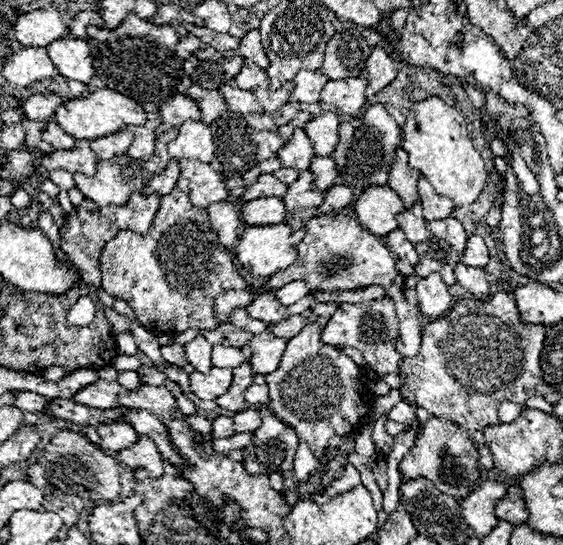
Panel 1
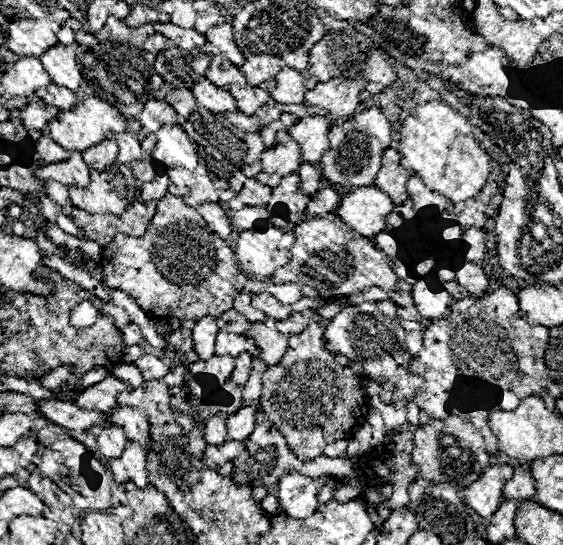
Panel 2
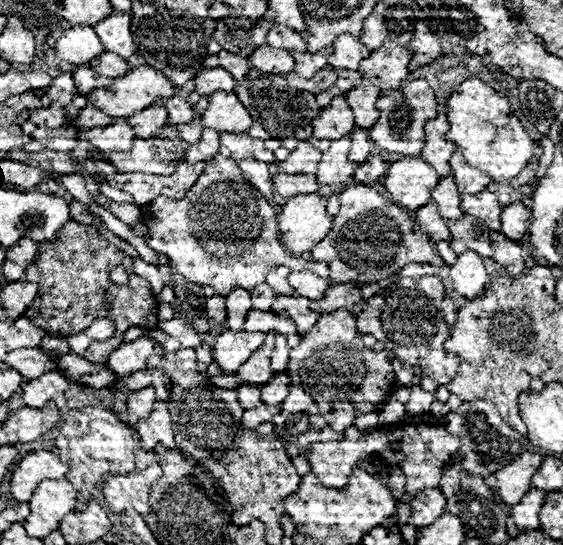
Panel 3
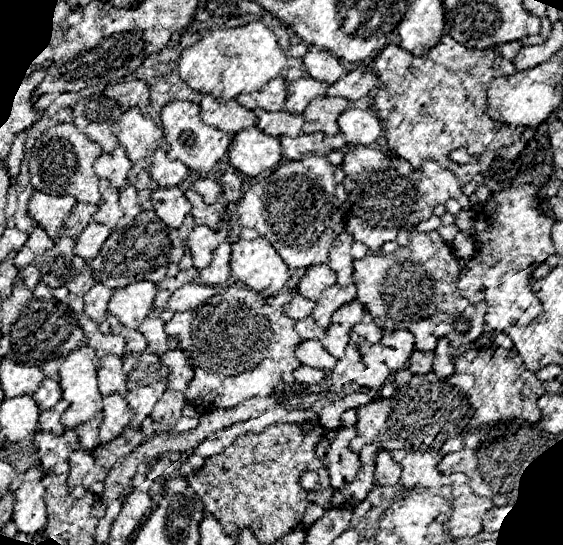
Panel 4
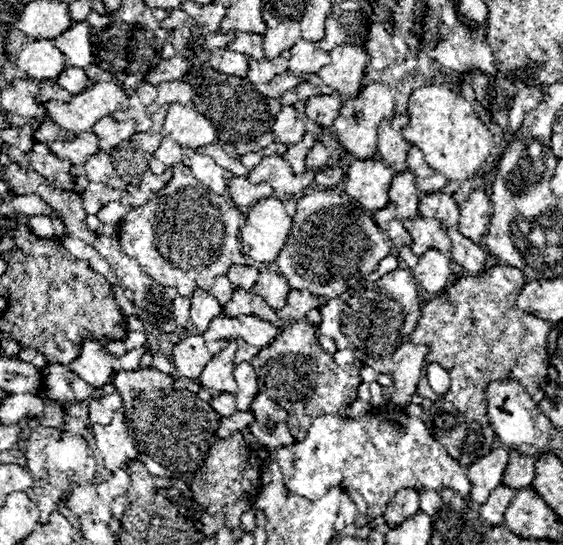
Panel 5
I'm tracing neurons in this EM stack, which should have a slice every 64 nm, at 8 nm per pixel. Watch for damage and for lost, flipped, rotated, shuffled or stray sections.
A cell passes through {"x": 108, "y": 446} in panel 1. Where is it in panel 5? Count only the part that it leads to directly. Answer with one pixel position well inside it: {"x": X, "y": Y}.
{"x": 101, "y": 410}

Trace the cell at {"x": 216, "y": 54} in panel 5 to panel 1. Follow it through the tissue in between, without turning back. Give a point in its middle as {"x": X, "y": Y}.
{"x": 243, "y": 102}

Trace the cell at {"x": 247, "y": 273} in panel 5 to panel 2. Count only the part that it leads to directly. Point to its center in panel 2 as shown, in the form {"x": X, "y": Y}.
{"x": 243, "y": 304}

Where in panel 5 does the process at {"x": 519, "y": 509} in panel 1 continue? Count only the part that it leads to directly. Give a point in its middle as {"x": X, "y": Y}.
{"x": 520, "y": 473}

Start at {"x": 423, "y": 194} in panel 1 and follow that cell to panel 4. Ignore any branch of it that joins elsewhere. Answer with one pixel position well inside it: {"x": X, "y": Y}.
{"x": 272, "y": 97}

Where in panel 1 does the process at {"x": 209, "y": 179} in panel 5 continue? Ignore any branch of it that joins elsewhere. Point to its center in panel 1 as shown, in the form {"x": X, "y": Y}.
{"x": 223, "y": 215}

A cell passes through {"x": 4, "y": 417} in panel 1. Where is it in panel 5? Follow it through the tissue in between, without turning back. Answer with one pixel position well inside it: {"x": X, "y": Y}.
{"x": 23, "y": 406}

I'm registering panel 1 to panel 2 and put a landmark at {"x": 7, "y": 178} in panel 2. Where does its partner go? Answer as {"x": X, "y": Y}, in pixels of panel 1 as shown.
{"x": 15, "y": 165}

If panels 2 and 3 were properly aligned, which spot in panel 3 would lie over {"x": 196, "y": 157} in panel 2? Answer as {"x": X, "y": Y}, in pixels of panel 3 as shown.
{"x": 249, "y": 120}

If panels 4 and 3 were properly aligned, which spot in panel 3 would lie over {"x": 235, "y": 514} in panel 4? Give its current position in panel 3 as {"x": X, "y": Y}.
{"x": 48, "y": 271}

